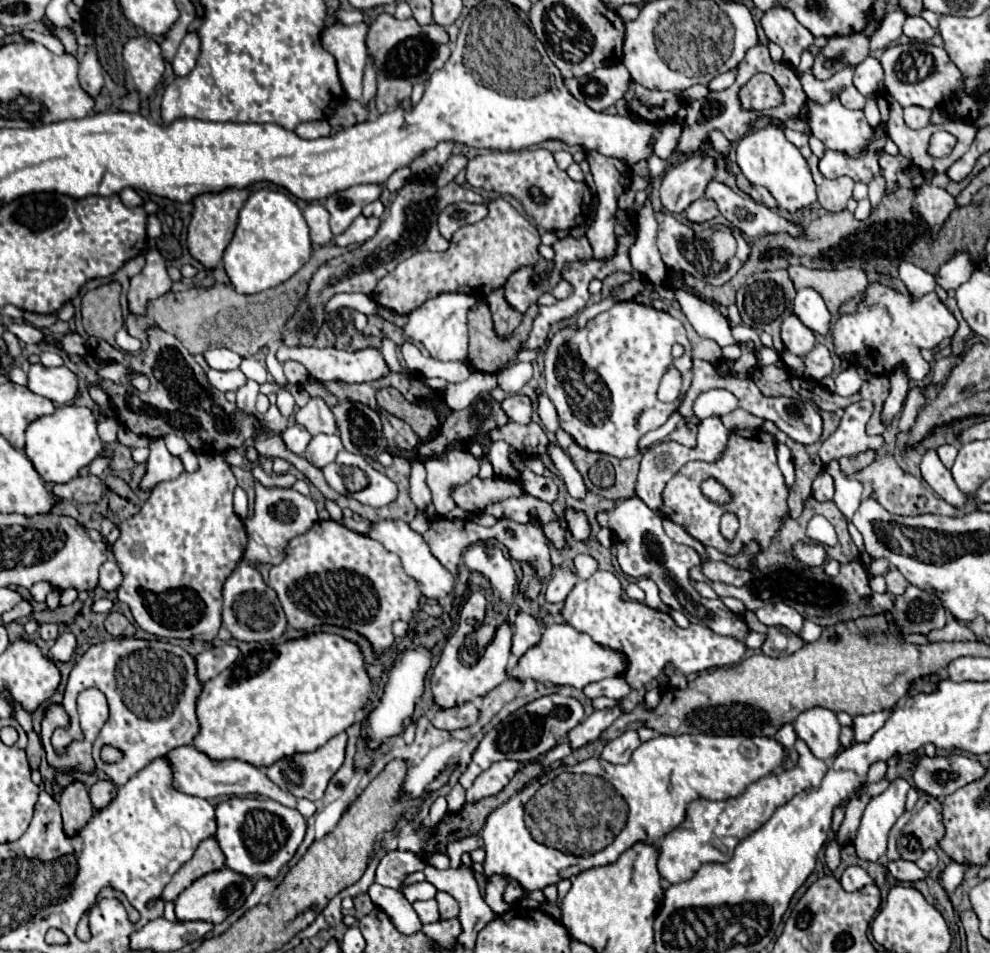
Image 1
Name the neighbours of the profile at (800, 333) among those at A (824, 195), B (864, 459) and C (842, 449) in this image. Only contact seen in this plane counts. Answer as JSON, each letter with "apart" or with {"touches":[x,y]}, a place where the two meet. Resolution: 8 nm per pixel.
{"A":"apart","B":"apart","C":"apart"}

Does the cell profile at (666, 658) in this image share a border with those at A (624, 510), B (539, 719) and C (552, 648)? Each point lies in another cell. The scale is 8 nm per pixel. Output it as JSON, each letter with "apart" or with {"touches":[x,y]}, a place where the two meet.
{"A":{"touches":[717,632]},"B":"apart","C":{"touches":[600,644]}}

